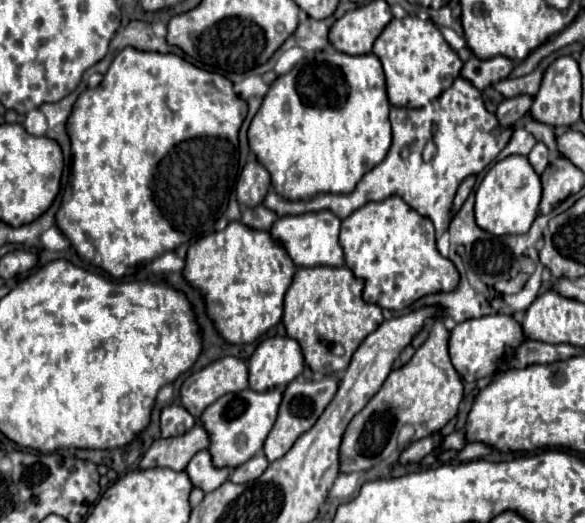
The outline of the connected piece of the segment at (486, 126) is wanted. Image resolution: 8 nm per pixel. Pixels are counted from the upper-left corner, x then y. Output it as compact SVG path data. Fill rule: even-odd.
M457 78L449 90L445 90L435 102L427 108L391 108L391 126L393 126L393 142L381 164L369 170L353 190L353 194L319 194L311 200L283 200L279 194L269 190L269 196L263 204L275 214L281 216L297 216L305 212L331 210L339 220L347 218L351 212L359 210L367 202L385 200L387 196L401 196L411 208L419 214L433 220L437 236L441 236L451 220L451 206L455 192L463 178L469 174L479 174L495 156L507 146L511 140L513 128L501 128L495 114L489 114L481 102L481 92L467 80ZM433 140L437 144L437 156L431 162L423 162L421 152L425 144ZM409 146L409 156L403 156L403 148Z

